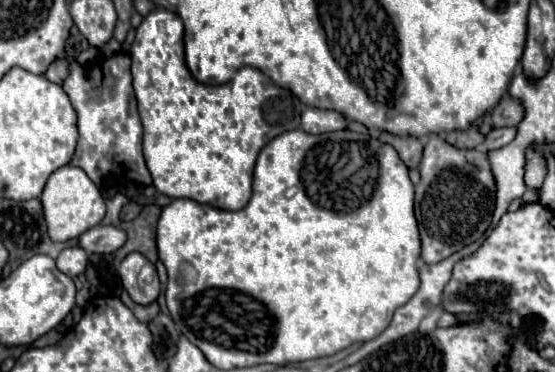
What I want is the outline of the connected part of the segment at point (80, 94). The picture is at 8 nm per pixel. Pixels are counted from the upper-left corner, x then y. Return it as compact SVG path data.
M127 52L113 54L89 70L83 68L77 60L71 60L69 76L63 82L63 90L69 96L79 118L77 122L79 142L71 158L71 164L83 168L85 174L97 186L101 186L103 178L111 172L119 172L125 178L135 180L143 186L151 184L151 176L141 154L143 130L137 114L137 102L131 86L129 66L131 66L131 58Z

